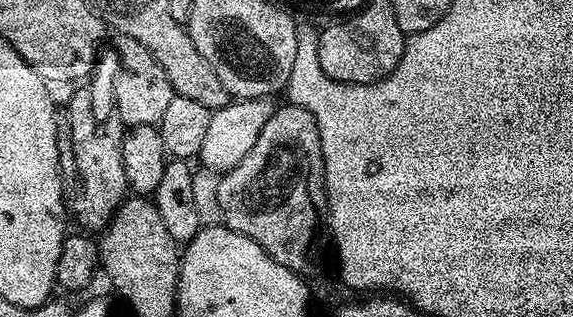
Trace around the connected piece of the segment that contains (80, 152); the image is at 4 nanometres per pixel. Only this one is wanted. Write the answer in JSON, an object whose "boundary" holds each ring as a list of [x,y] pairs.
{"boundary":[[[75,91],[67,103],[65,126],[71,130],[73,157],[77,161],[79,193],[70,200],[69,211],[75,214],[80,228],[99,233],[115,216],[115,210],[128,198],[129,188],[125,177],[125,165],[121,161],[123,135],[115,131],[102,131],[95,115],[90,111],[91,95],[87,91]]]}

